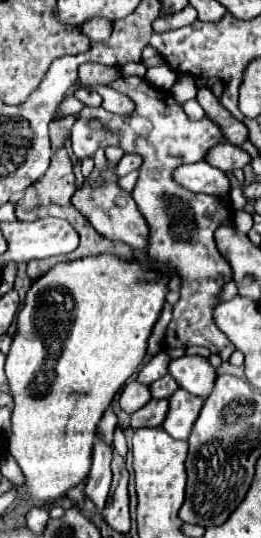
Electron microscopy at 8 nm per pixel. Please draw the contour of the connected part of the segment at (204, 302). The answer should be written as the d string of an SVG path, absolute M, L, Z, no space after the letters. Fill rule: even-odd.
M118 77L110 83L110 87L122 93L126 91L126 95L130 95L130 99L136 103L136 111L132 117L122 117L108 113L102 107L82 107L70 133L74 155L84 159L94 155L94 143L114 143L124 153L138 153L142 157L132 199L150 227L148 257L172 267L180 275L180 299L172 307L172 329L168 325L164 343L168 349L202 345L212 353L218 353L222 361L228 361L236 347L216 327L212 313L220 305L222 287L232 281L232 267L218 251L214 231L220 225L232 225L232 209L228 209L228 203L216 195L194 193L174 181L174 171L178 165L204 159L210 147L224 141L224 135L208 117L190 121L170 91L152 87L144 77ZM90 117L100 117L110 133L88 129Z

